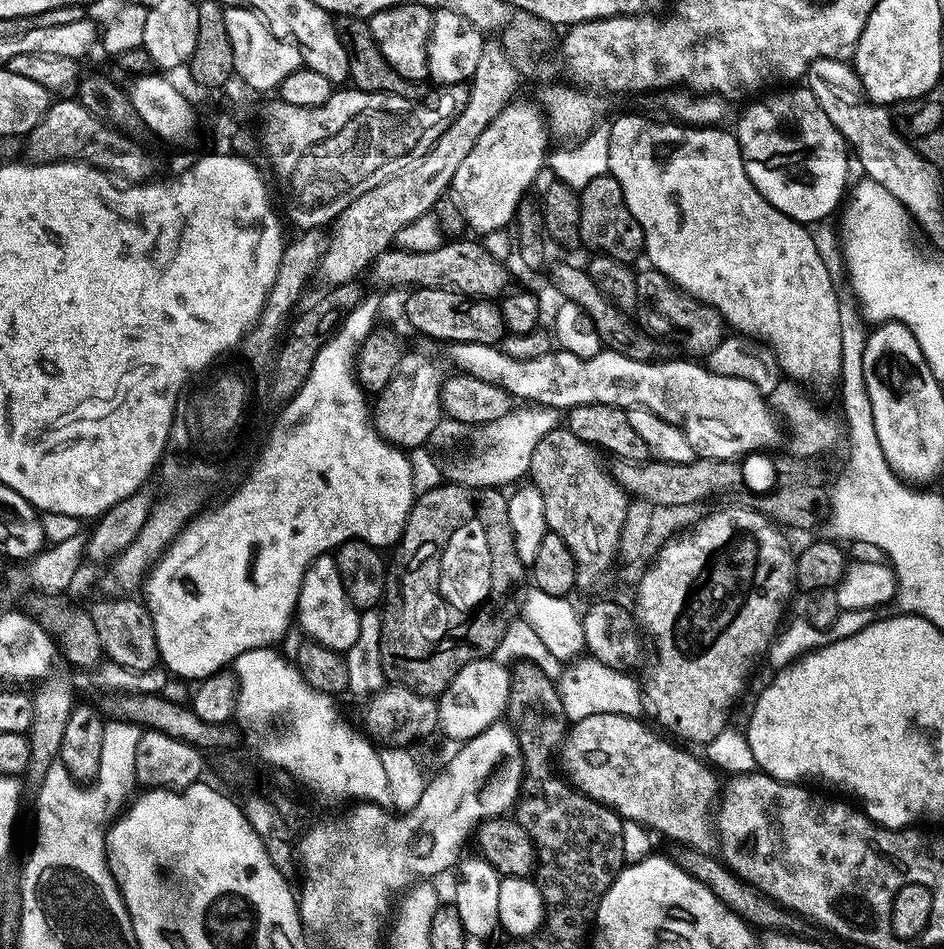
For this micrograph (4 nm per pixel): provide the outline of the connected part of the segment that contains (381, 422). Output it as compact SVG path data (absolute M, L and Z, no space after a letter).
M416 352L413 356L401 355L398 368L390 382L375 397L370 408L373 427L380 435L381 441L394 444L401 450L416 448L419 444L427 445L431 432L442 419L440 406L440 386L442 375L436 369L436 364L428 356Z

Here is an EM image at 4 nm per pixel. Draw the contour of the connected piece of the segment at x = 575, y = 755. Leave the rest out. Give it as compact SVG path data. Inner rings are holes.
M620 713L591 714L590 717L575 721L558 748L558 764L560 760L564 767L563 775L576 791L611 808L624 820L638 822L658 834L661 832L669 836L669 841L704 848L707 840L714 836L710 809L718 800L717 773L701 757L700 761L698 757L691 756L687 747L665 738L659 731L651 732L642 721Z

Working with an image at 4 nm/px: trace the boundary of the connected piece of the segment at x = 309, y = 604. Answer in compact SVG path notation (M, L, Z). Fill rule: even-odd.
M332 554L319 556L304 572L302 586L296 603L295 619L309 641L346 653L358 639L361 613L346 598L342 590L342 578L338 574L336 557Z

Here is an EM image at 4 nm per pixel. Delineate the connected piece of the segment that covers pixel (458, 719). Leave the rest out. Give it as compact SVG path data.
M479 658L462 666L454 674L444 692L438 696L439 731L444 731L450 739L458 740L457 742L465 742L482 734L487 727L507 713L511 681L509 669L492 658Z

